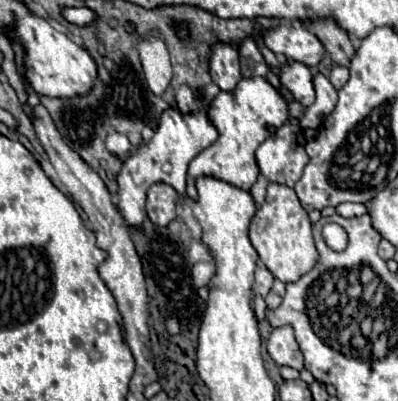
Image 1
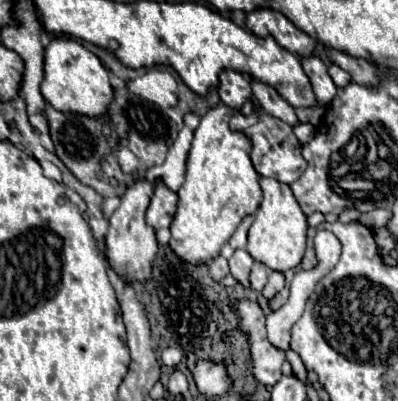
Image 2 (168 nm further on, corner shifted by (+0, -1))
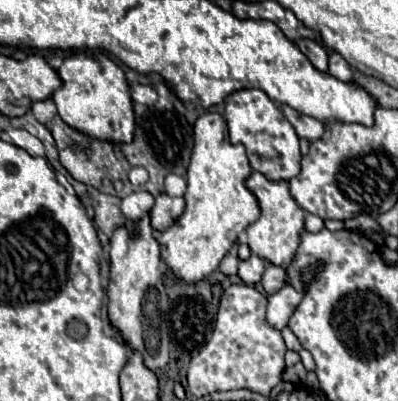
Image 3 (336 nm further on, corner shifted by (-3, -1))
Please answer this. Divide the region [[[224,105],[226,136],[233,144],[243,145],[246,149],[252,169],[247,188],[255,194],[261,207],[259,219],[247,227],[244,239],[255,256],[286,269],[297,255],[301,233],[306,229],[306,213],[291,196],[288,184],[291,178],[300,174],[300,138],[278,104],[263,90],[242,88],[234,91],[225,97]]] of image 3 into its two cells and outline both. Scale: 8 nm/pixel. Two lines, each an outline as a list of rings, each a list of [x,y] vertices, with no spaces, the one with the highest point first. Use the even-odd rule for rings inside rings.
[[[242,88],[234,91],[225,97],[224,121],[226,136],[233,144],[240,144],[246,149],[248,162],[251,164],[252,171],[257,171],[268,180],[278,181],[286,180],[289,183],[291,178],[300,174],[302,155],[300,152],[300,138],[297,136],[291,123],[287,121],[283,112],[279,110],[278,104],[271,101],[271,98],[257,88]]]
[[[252,171],[246,184],[248,190],[251,190],[259,201],[261,215],[247,227],[244,239],[255,256],[286,269],[297,255],[301,233],[306,229],[306,213],[291,196],[290,186],[286,180],[271,181],[263,174]]]

